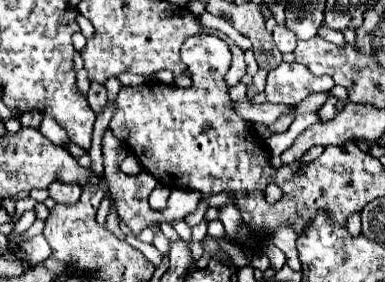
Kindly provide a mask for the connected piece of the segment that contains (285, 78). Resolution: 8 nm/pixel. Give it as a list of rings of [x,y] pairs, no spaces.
[[[281,63],[277,69],[269,71],[267,76],[267,101],[271,103],[287,103],[297,105],[309,93],[329,91],[333,87],[333,79],[315,77],[301,63]]]

